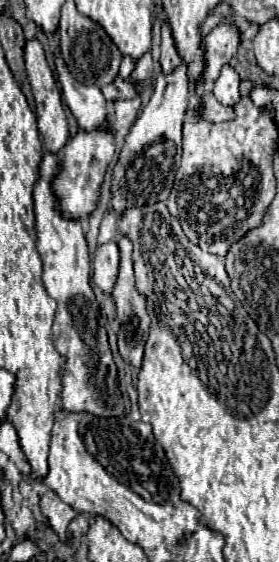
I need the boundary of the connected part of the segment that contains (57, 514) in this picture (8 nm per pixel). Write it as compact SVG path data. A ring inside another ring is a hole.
M47 490L41 496L41 512L45 512L49 526L57 532L59 540L65 544L71 544L71 540L67 538L67 524L77 516L77 512L69 508L65 502L61 502L53 490Z

